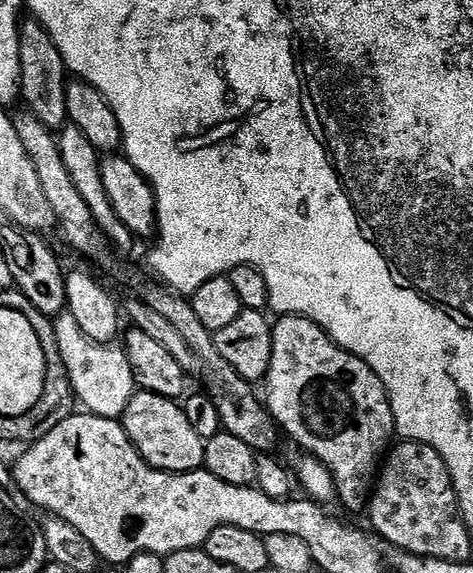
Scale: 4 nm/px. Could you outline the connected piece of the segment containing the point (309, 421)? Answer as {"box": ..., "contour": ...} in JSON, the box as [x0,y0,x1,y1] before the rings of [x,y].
{"box":[264,315,396,513],"contour":[[[289,315],[279,316],[277,320],[272,325],[272,361],[264,382],[264,404],[279,430],[285,436],[287,433],[302,448],[303,454],[315,457],[330,472],[334,492],[343,507],[354,513],[361,509],[363,512],[370,504],[380,462],[391,444],[390,436],[393,438],[396,433],[386,389],[368,363],[341,349],[316,322]]]}

